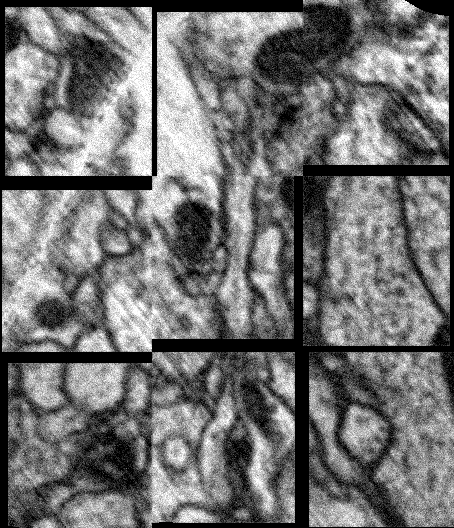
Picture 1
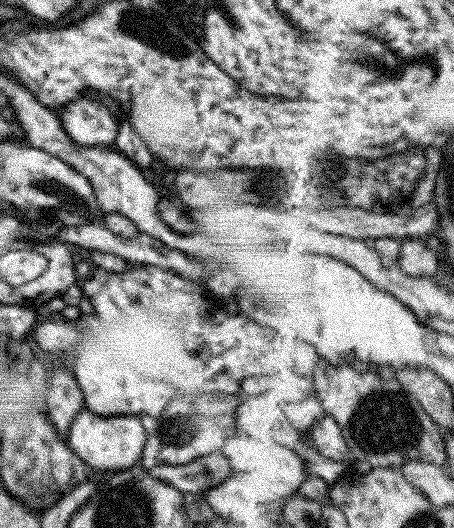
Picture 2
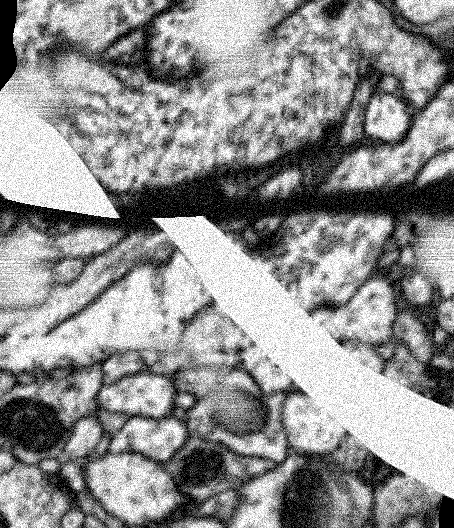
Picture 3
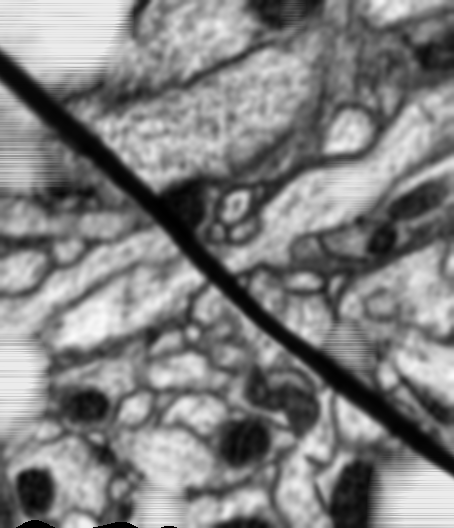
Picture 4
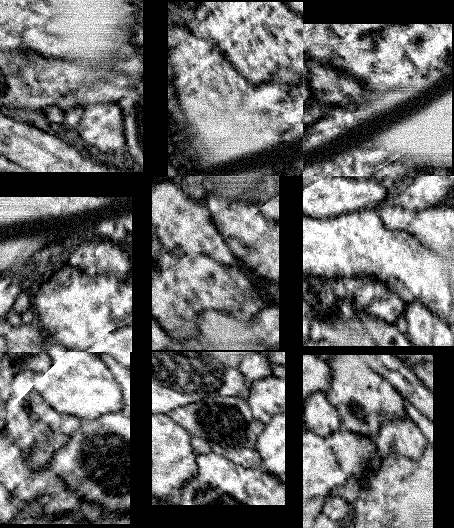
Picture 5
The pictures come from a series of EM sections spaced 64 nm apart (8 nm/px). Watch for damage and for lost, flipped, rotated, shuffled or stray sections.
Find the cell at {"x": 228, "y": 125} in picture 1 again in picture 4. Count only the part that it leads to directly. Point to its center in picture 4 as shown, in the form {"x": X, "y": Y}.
{"x": 64, "y": 251}

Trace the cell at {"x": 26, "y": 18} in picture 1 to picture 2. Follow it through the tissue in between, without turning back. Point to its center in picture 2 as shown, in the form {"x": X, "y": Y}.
{"x": 434, "y": 480}

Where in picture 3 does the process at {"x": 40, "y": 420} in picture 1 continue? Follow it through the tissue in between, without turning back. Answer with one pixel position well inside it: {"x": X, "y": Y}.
{"x": 405, "y": 328}

